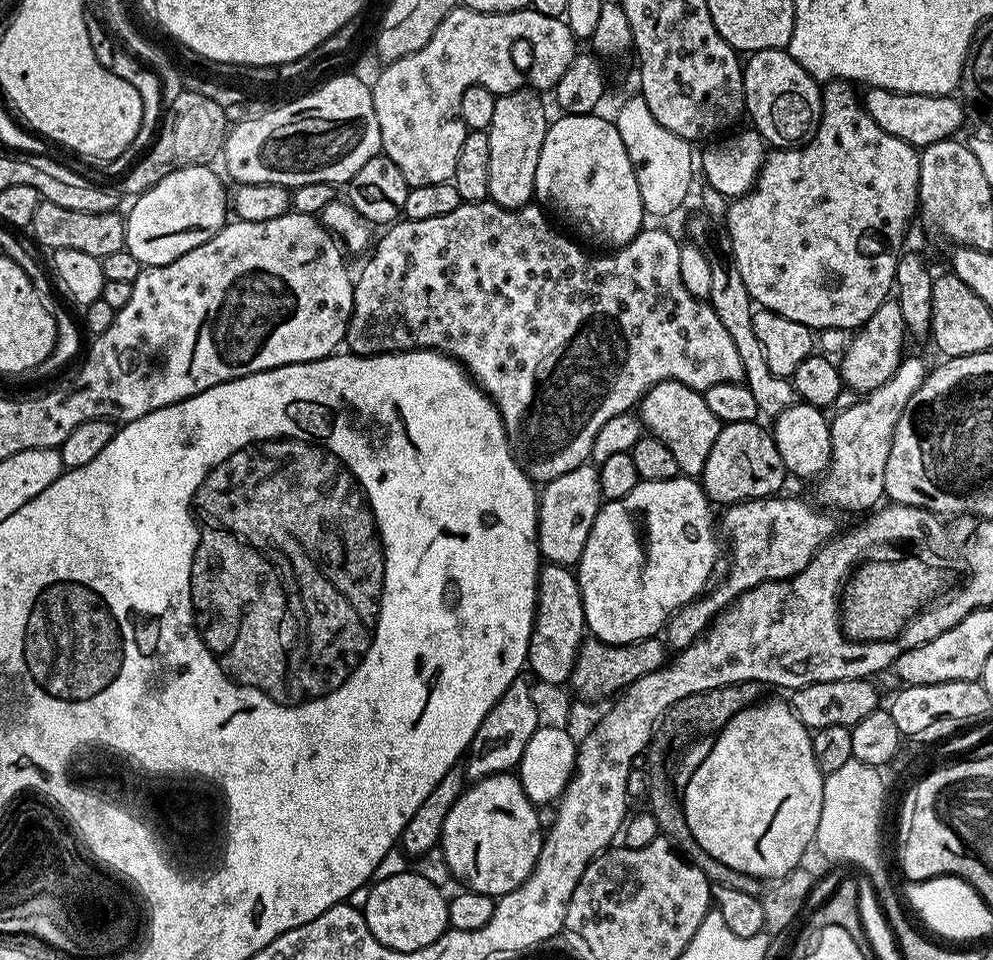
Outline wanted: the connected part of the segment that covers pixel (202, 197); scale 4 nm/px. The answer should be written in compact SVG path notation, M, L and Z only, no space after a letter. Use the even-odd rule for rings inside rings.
M206 164L186 166L166 174L162 182L150 186L131 201L132 209L124 216L124 247L144 268L166 266L210 242L230 220L230 192L220 176Z

